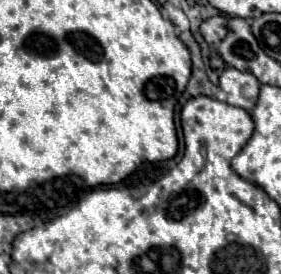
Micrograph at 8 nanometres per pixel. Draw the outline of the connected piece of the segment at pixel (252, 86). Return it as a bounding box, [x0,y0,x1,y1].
[219,68,259,112]

